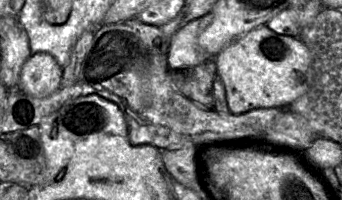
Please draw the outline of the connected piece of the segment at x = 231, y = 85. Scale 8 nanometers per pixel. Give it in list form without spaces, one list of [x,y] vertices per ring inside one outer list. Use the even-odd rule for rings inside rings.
[[[267,25],[252,29],[227,45],[214,56],[217,76],[223,81],[229,111],[242,114],[259,108],[288,108],[305,94],[312,83],[312,55],[310,49],[299,37],[281,35]]]

